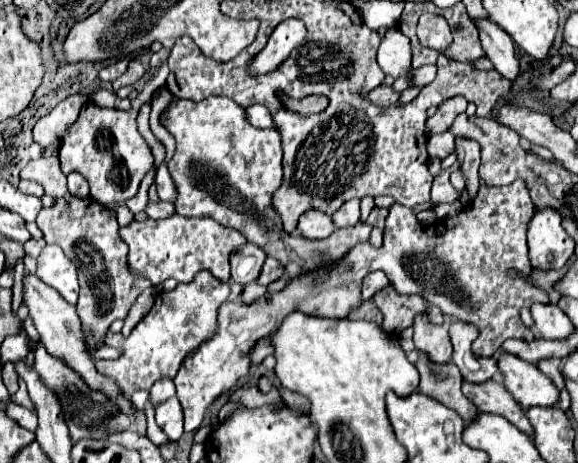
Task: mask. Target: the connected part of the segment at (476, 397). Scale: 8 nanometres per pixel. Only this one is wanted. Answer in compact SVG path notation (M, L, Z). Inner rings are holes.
M489 379L487 383L467 383L463 381L463 395L479 409L485 413L497 413L501 417L505 417L509 423L513 423L517 429L521 429L523 433L527 433L529 437L533 435L533 427L527 421L527 417L523 415L523 409L519 403L515 403L515 399L507 393L507 389L503 387L503 383L497 383L493 379Z

